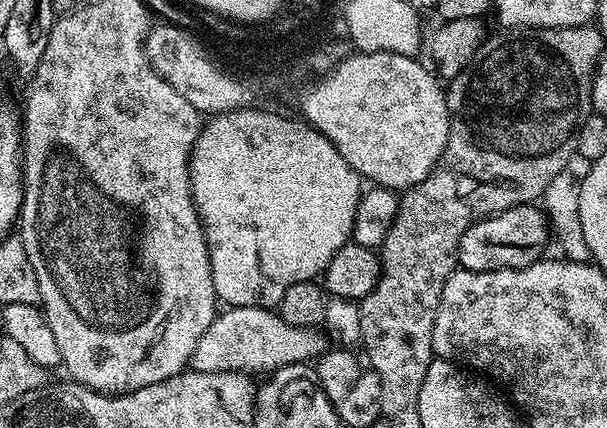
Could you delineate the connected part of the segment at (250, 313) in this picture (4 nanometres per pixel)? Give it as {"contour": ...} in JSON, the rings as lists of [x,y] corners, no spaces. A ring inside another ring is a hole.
{"contour":[[[232,306],[223,309],[200,336],[190,366],[200,372],[273,372],[279,366],[309,363],[326,353],[327,335],[318,326],[293,326],[281,314],[264,306]]]}

